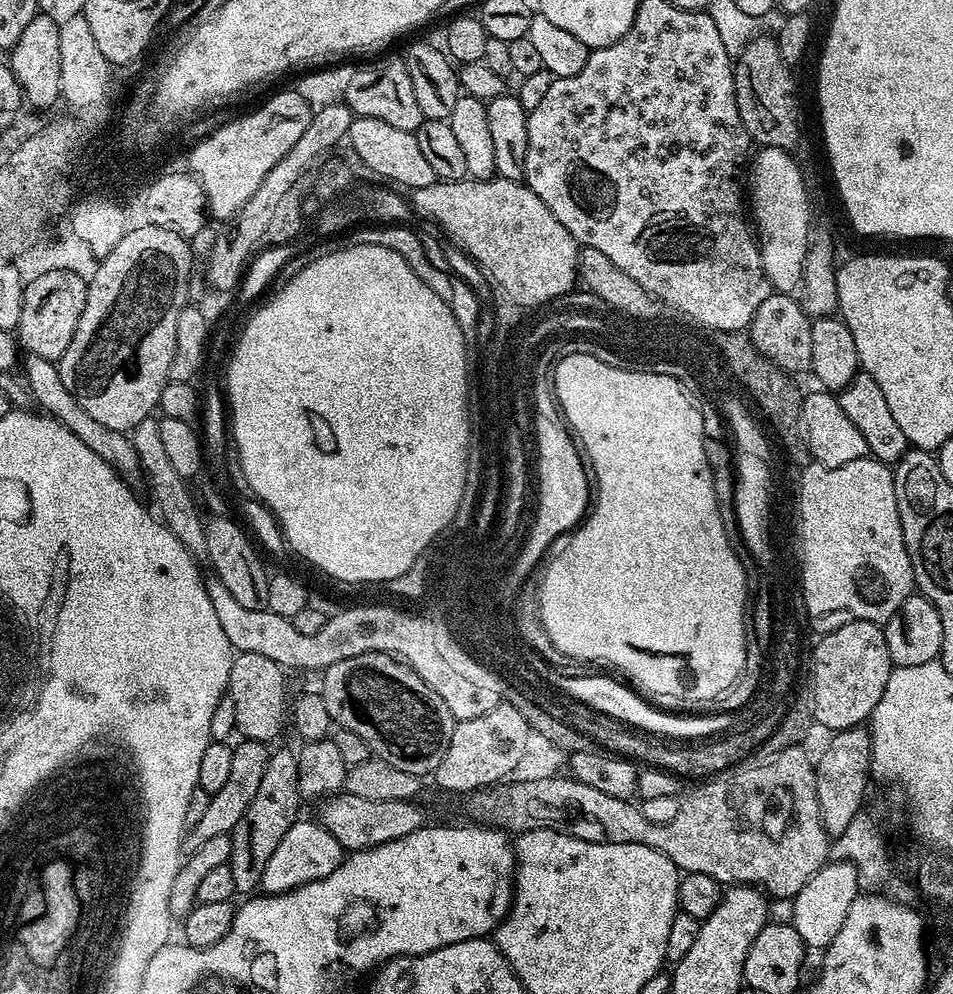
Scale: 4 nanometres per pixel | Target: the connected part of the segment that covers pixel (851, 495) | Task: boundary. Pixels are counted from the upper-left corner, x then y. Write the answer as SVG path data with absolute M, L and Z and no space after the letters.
M875 458L846 462L846 466L834 466L833 468L827 468L825 464L810 462L801 475L799 498L802 518L799 576L801 590L804 592L805 614L808 617L811 631L816 631L816 634L833 632L850 622L858 622L859 620L869 620L872 624L883 625L895 614L898 606L902 606L902 602L906 602L906 598L913 595L916 582L910 562L910 554L906 550L906 542L902 534L902 522L898 514L898 498L894 498L892 468Z

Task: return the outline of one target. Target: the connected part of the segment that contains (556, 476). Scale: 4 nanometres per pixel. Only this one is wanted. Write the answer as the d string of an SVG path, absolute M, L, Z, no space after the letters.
M533 426L538 468L538 504L534 522L519 549L534 548L536 556L543 559L545 551L559 536L570 532L587 513L590 504L590 478L577 443L567 436L535 436L540 427Z

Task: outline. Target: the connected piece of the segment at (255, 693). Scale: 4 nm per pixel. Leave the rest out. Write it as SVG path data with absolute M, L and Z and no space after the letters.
M241 652L233 655L232 669L228 679L227 695L234 698L234 718L236 719L236 732L245 740L262 740L273 742L280 736L284 724L286 728L286 717L290 712L290 695L288 688L284 685L285 669L280 667L278 662L266 658L263 654L253 652Z

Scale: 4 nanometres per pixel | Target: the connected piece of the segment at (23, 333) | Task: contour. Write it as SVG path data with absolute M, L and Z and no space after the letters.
M54 269L25 283L22 298L22 318L18 329L18 340L25 353L58 362L78 330L78 318L86 310L88 280L71 273L70 270Z

